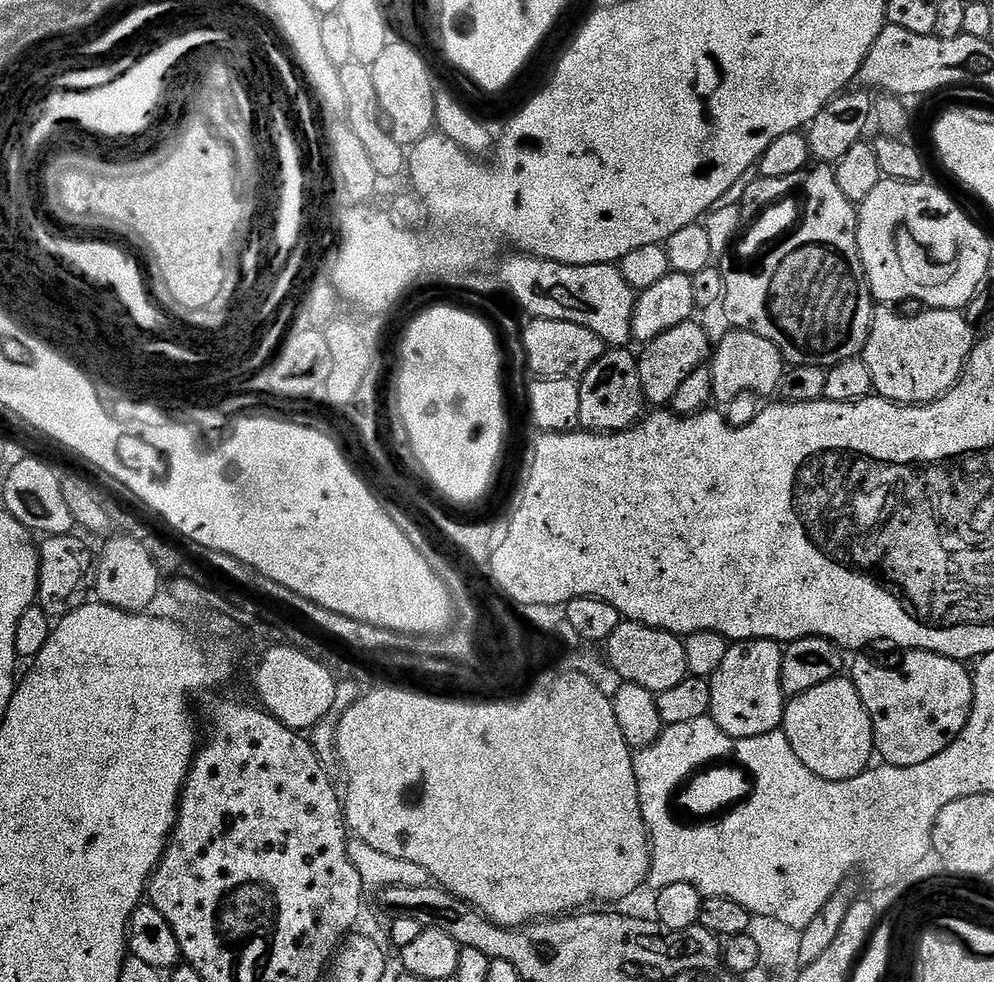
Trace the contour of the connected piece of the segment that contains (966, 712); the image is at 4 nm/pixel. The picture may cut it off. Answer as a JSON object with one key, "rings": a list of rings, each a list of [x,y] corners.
{"rings":[[[905,651],[900,668],[883,668],[864,655],[868,654],[857,655],[860,657],[852,664],[850,679],[870,714],[872,733],[876,739],[874,748],[879,759],[885,764],[893,764],[895,768],[905,768],[930,762],[934,754],[942,754],[942,750],[946,750],[946,746],[950,746],[954,738],[962,734],[972,713],[973,673],[969,669],[967,672],[961,661],[940,656],[937,652]]]}

